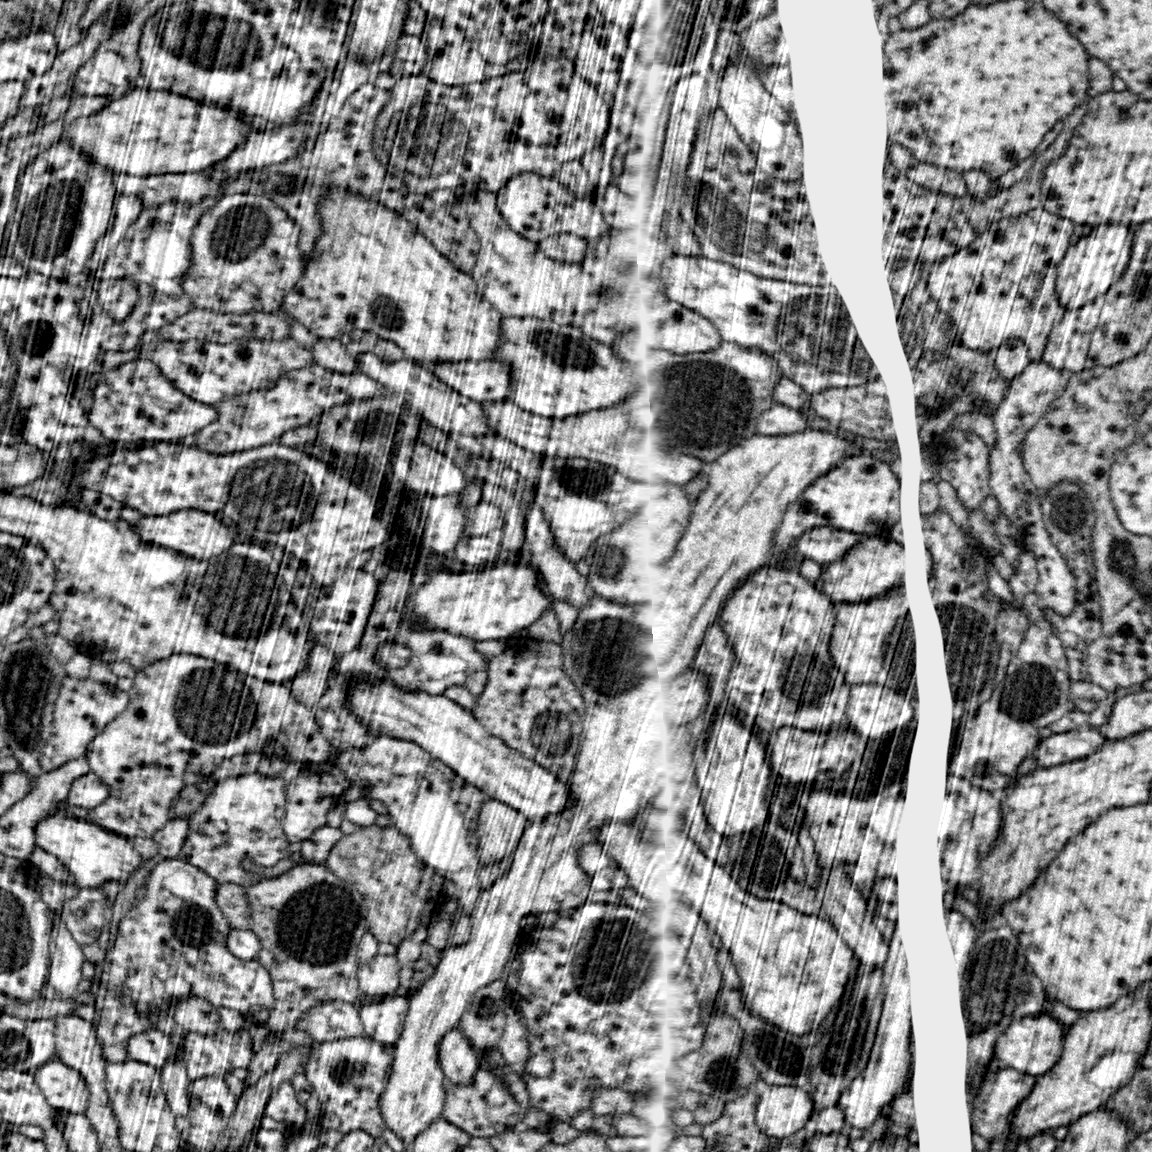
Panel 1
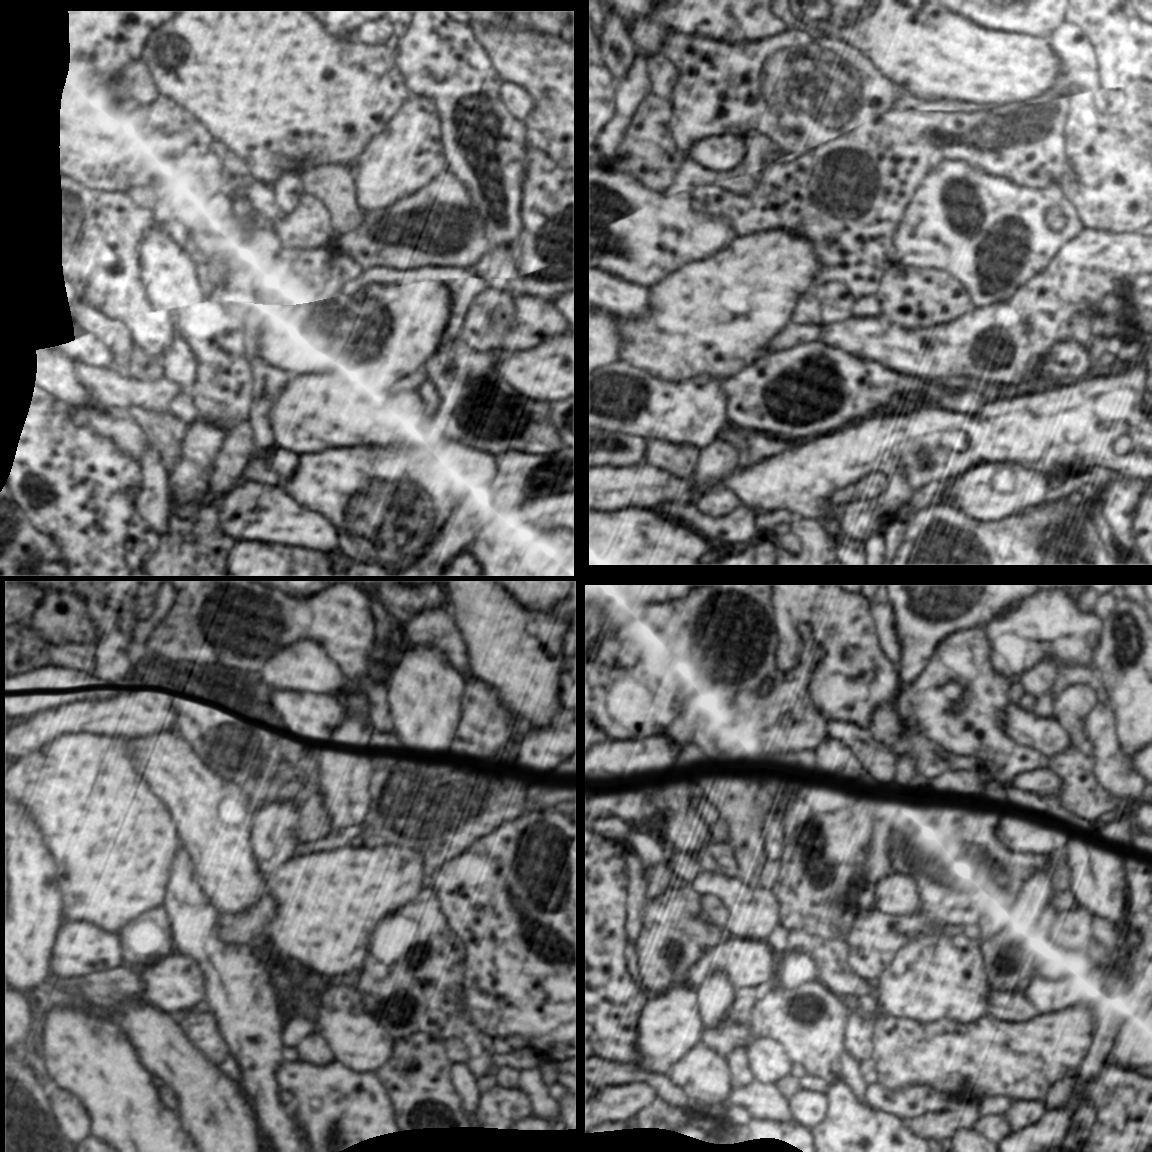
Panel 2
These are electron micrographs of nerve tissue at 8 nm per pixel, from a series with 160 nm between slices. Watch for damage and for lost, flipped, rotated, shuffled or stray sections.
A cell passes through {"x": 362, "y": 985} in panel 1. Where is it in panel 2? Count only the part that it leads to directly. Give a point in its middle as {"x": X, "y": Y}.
{"x": 753, "y": 913}

